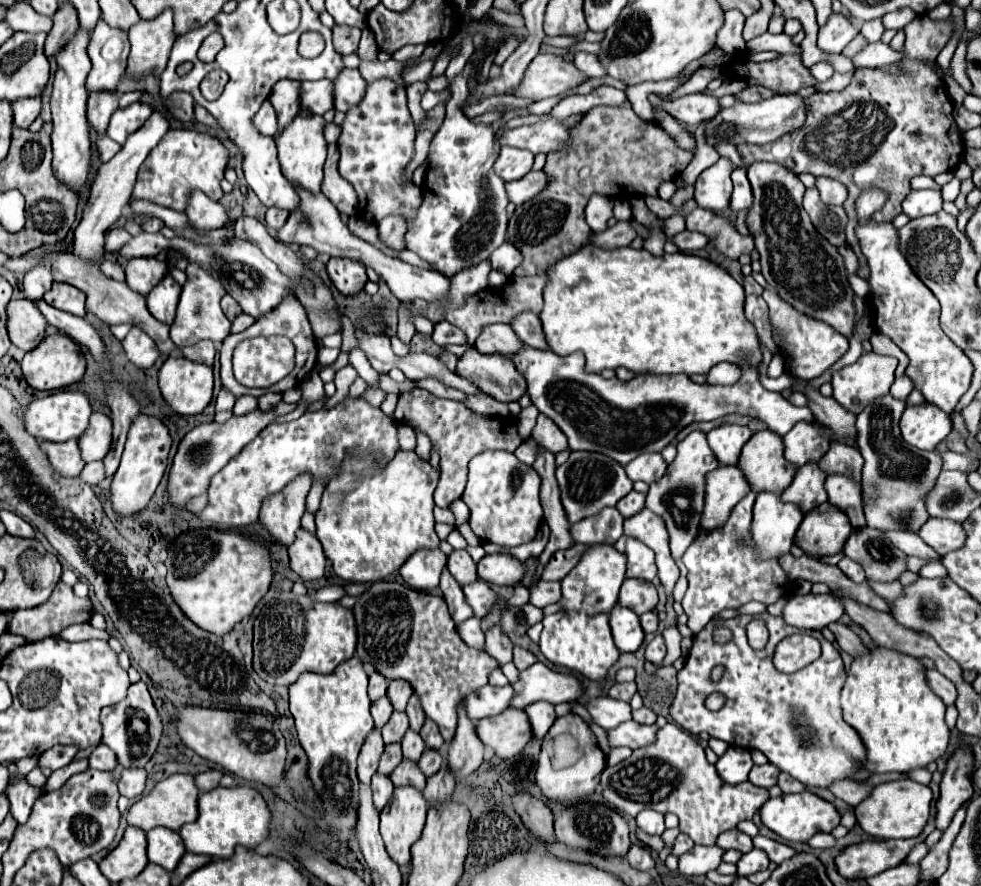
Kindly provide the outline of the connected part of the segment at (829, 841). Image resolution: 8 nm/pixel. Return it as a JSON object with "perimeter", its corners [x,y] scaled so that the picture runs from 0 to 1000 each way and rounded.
{"perimeter":[[[833,940],[823,951],[830,958],[843,958],[852,953],[852,947],[847,940]]]}

